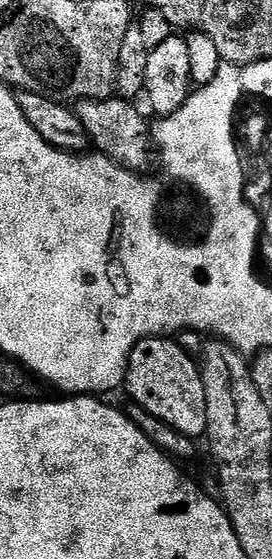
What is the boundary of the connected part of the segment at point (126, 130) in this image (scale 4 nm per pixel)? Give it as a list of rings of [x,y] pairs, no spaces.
[[[112,97],[109,99],[81,99],[74,104],[73,110],[79,116],[81,125],[85,125],[85,133],[93,144],[94,150],[101,155],[119,163],[131,171],[142,172],[143,167],[153,159],[153,127],[143,120],[141,112],[135,108],[134,102]]]

